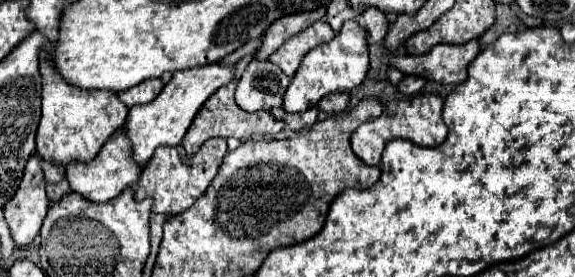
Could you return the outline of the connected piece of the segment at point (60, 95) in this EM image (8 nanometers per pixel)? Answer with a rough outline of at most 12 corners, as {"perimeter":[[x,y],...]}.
{"perimeter":[[41,58],[37,154],[91,162],[125,124],[115,92],[67,84]]}

